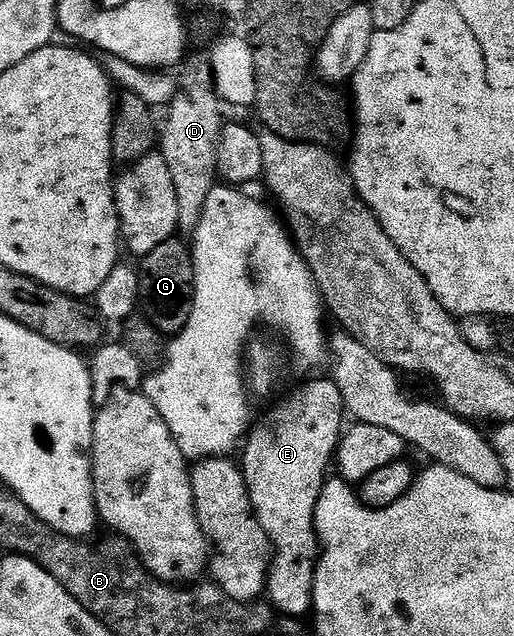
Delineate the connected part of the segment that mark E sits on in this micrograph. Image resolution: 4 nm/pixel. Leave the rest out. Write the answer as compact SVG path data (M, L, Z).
M326 379L311 380L308 384L293 389L276 408L271 408L264 414L260 424L258 421L248 431L241 448L241 467L251 505L259 519L261 530L265 530L273 549L265 596L276 613L284 612L287 616L303 616L312 611L315 565L319 563L321 553L319 538L315 535L315 507L328 475L327 467L330 464L332 467L333 457L345 431L341 390L337 390L334 379Z

